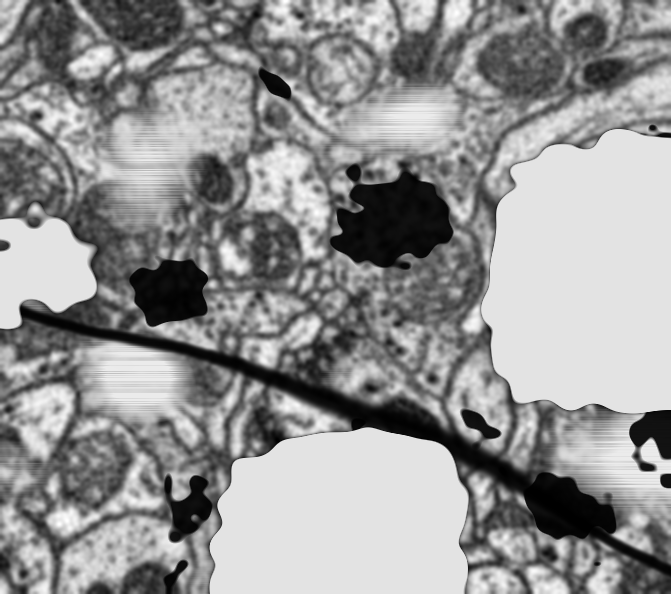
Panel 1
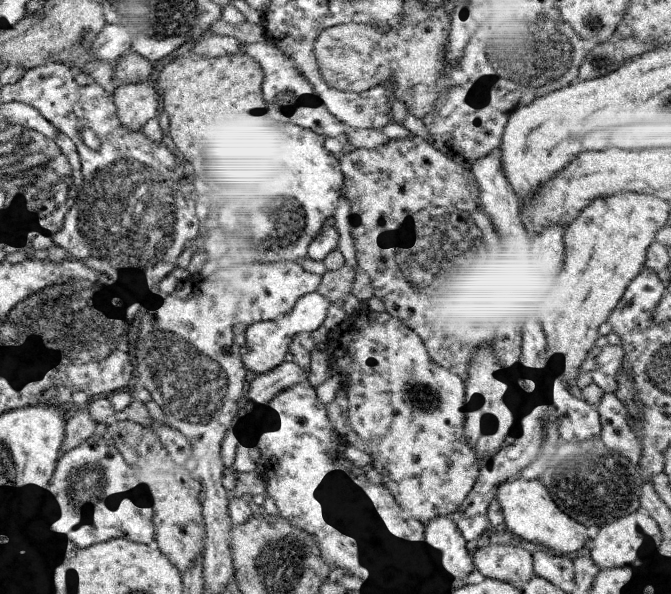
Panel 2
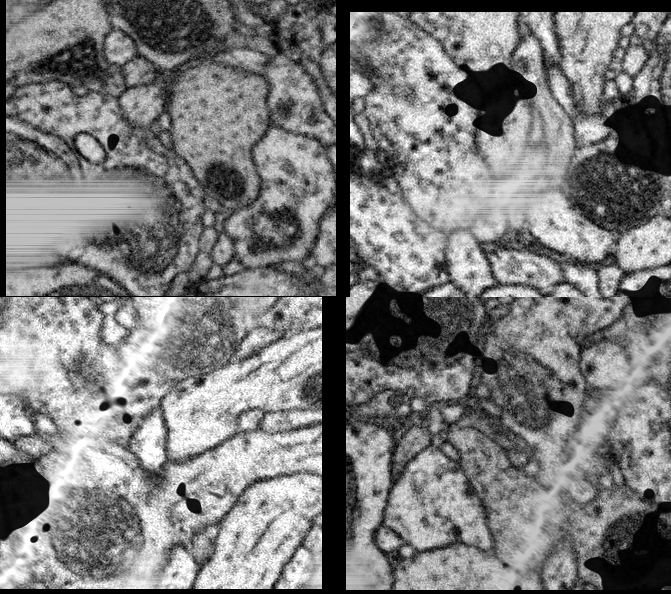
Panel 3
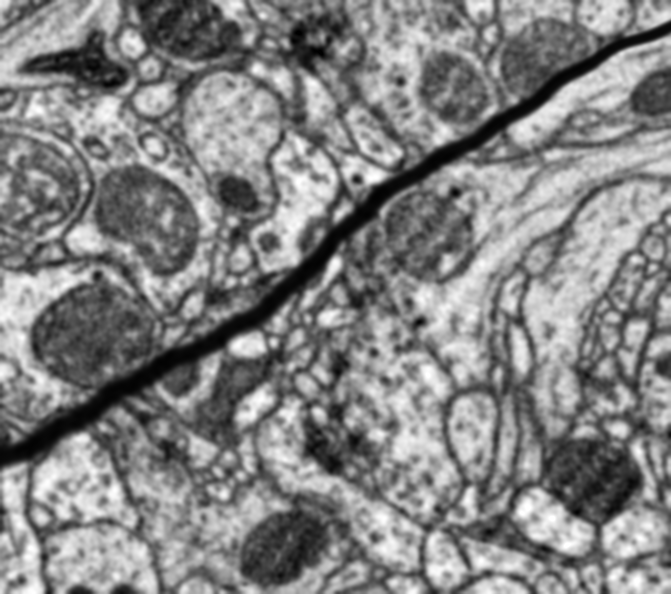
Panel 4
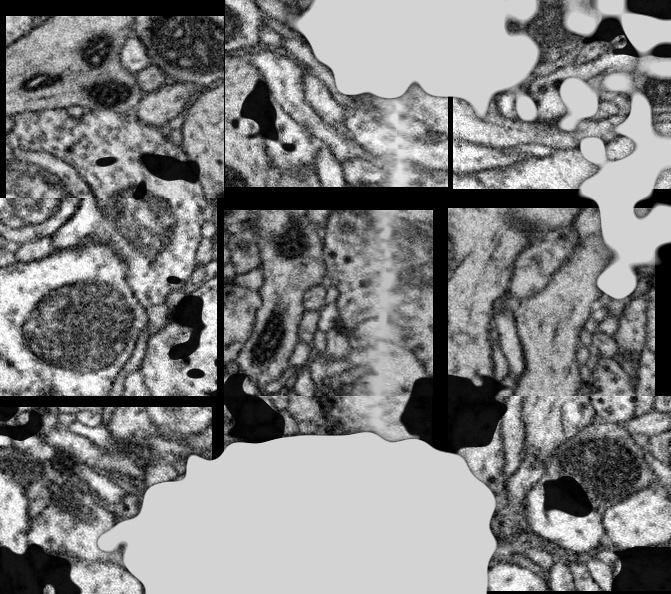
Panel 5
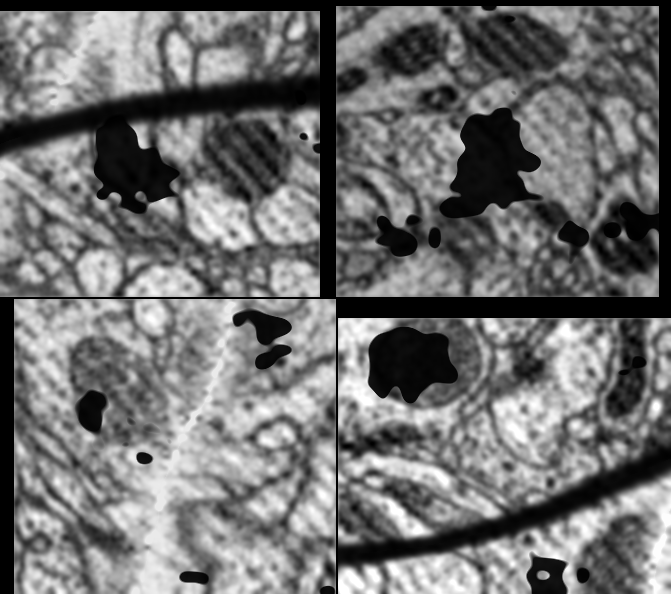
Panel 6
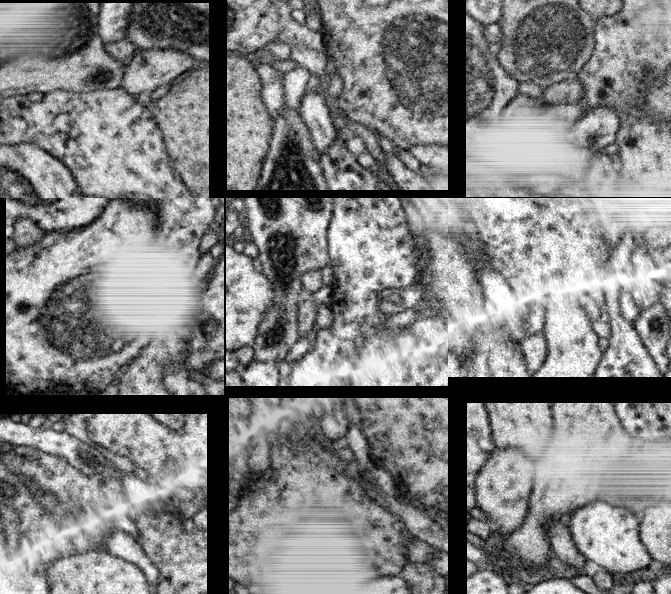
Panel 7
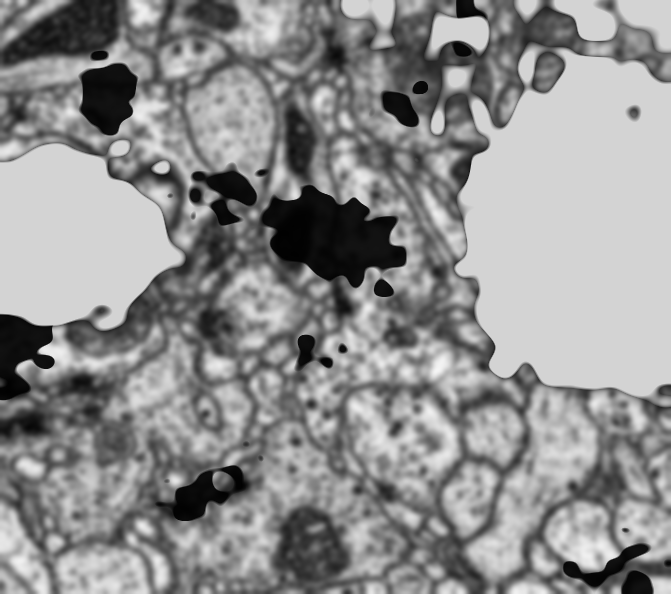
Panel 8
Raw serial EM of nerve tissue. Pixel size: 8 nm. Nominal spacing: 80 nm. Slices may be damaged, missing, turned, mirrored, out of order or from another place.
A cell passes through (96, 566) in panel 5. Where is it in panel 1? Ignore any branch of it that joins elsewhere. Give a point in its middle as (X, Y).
(131, 576)

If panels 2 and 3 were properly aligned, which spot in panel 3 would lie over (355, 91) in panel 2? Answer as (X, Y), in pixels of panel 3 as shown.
(0, 392)

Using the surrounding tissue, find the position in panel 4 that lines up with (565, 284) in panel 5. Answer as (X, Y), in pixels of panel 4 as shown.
(571, 271)

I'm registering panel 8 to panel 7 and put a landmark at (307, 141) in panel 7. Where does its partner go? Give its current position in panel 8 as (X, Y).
(315, 145)

